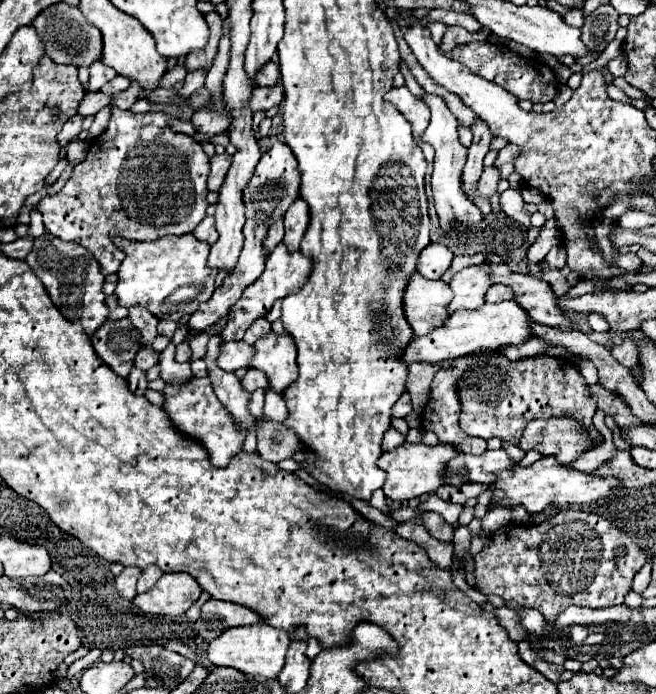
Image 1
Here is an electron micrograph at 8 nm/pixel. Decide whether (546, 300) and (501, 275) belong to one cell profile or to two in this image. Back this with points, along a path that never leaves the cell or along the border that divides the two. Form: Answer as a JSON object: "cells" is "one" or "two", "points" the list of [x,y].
{"cells":"one","points":[[525,281]]}

